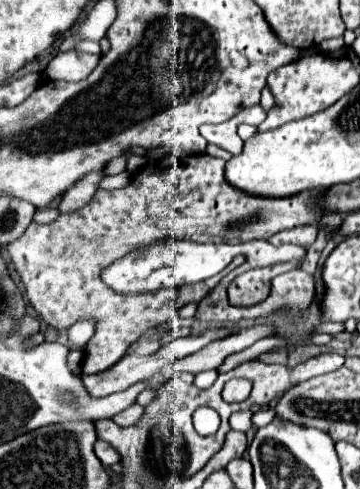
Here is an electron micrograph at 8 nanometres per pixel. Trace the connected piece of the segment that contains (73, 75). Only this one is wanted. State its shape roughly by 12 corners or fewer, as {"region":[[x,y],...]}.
{"region":[[58,53],[46,67],[50,79],[82,81],[100,55]]}

